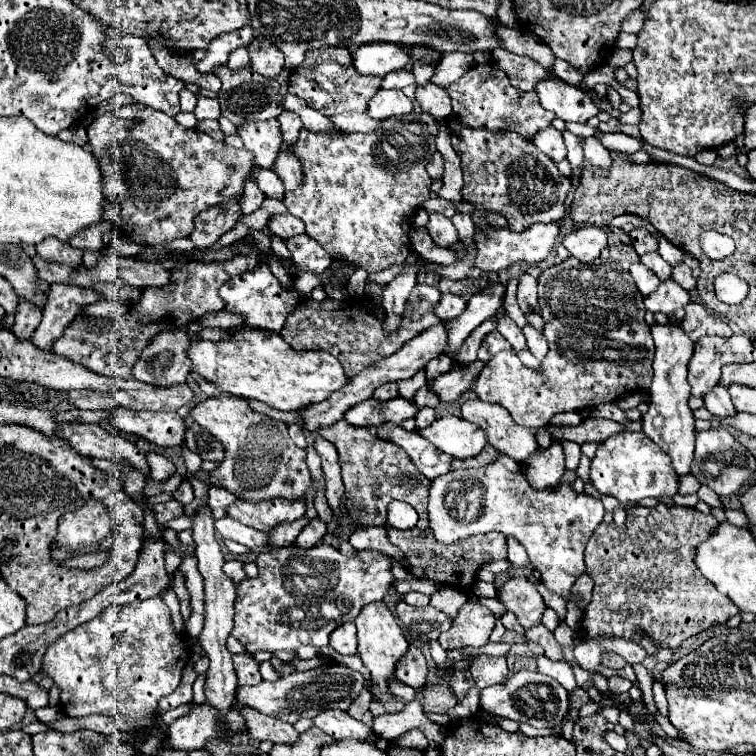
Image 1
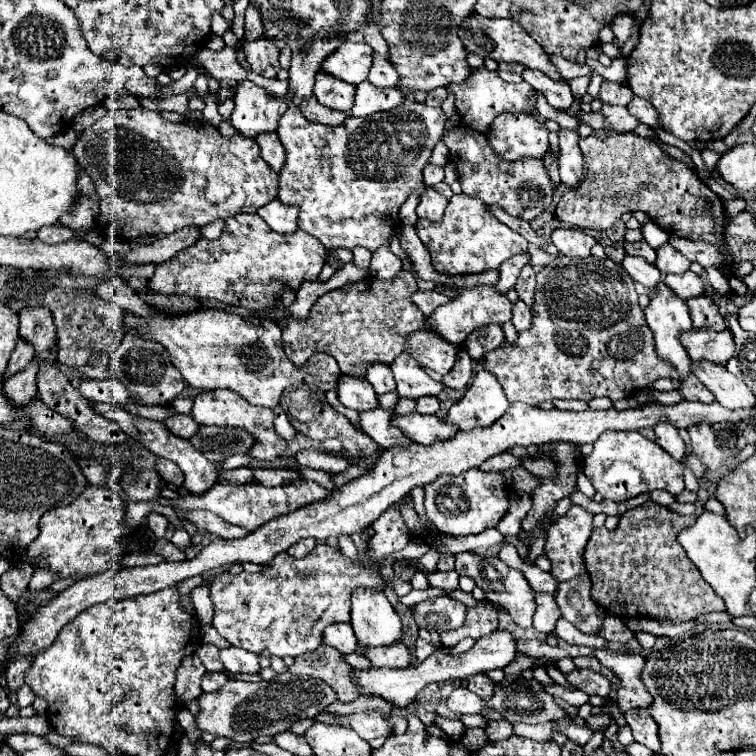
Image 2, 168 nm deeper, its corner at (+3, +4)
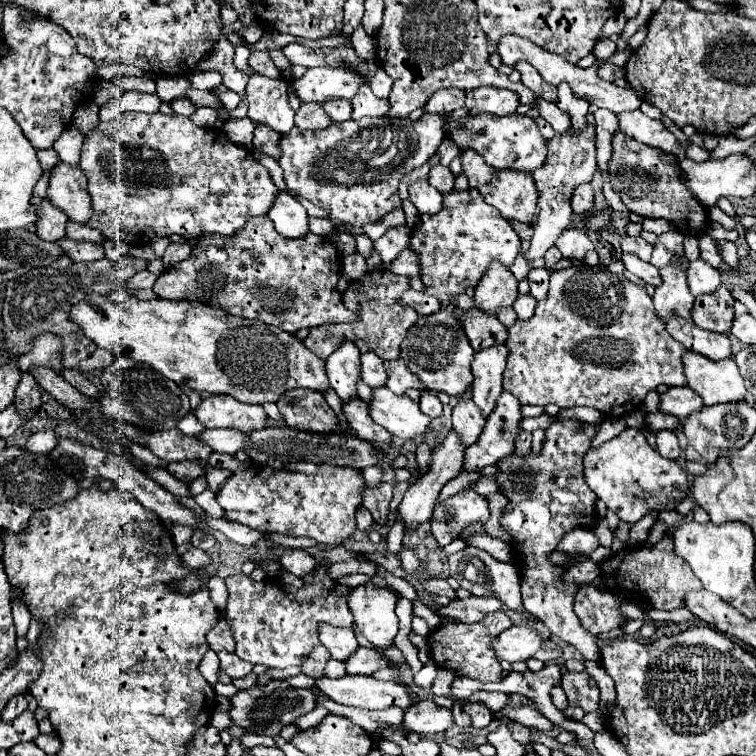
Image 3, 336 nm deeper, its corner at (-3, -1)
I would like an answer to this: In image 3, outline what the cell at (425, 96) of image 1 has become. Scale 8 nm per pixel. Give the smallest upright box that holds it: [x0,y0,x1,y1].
[424,89,464,113]

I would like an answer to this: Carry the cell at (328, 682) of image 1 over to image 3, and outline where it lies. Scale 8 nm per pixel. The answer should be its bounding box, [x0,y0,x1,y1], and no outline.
[226,681,316,737]

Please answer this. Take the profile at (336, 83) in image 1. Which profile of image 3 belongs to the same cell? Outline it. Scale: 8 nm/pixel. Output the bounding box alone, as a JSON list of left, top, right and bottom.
[322,99,352,121]

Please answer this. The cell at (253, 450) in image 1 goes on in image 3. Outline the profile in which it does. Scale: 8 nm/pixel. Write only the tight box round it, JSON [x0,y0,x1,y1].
[194,395,268,431]

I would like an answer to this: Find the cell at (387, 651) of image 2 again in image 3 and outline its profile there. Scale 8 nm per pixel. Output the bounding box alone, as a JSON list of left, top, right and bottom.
[346,647,392,675]

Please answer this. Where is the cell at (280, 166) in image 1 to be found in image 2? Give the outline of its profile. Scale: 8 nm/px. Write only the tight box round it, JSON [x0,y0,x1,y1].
[256,132,284,172]

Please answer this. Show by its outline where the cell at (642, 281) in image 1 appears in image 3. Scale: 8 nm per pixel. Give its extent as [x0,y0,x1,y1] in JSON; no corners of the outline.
[622,253,660,287]

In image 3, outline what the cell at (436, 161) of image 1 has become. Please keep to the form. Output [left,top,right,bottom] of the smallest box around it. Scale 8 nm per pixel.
[428,165,454,193]

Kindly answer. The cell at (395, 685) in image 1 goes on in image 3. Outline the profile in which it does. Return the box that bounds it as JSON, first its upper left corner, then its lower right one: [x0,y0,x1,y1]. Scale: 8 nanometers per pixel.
[324,659,346,677]

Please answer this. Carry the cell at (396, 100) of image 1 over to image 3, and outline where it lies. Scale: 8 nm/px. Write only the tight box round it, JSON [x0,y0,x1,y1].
[352,85,390,119]

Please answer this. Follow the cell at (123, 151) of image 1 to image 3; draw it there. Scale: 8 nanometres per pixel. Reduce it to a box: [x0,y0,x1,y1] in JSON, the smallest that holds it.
[80,113,280,245]

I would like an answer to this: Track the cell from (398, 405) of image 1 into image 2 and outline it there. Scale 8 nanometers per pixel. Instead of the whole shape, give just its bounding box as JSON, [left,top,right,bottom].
[338,374,378,412]

